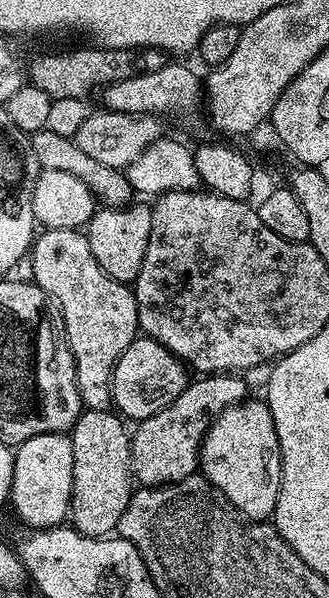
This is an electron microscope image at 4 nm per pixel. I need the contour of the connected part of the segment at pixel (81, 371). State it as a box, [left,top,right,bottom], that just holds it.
[28,228,140,411]

